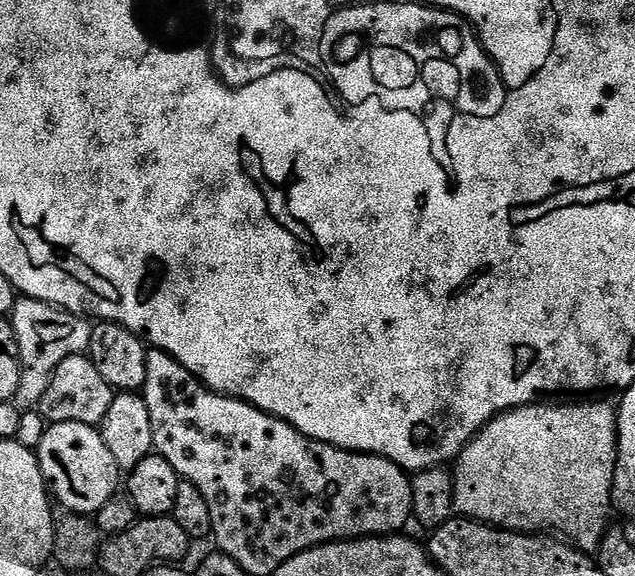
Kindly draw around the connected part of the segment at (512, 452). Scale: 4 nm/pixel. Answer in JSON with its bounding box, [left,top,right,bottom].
[453,400,619,552]

